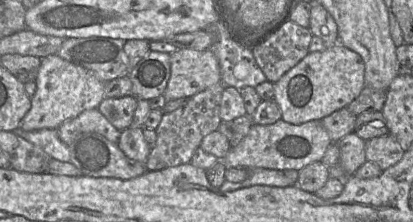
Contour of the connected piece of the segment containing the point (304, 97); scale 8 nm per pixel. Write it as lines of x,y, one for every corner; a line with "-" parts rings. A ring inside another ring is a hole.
336,43
322,51
309,52
274,83
273,99
281,110
281,119
289,124
299,125
313,120
321,121
333,112
347,107
365,87
364,72
364,63
360,55
340,43

